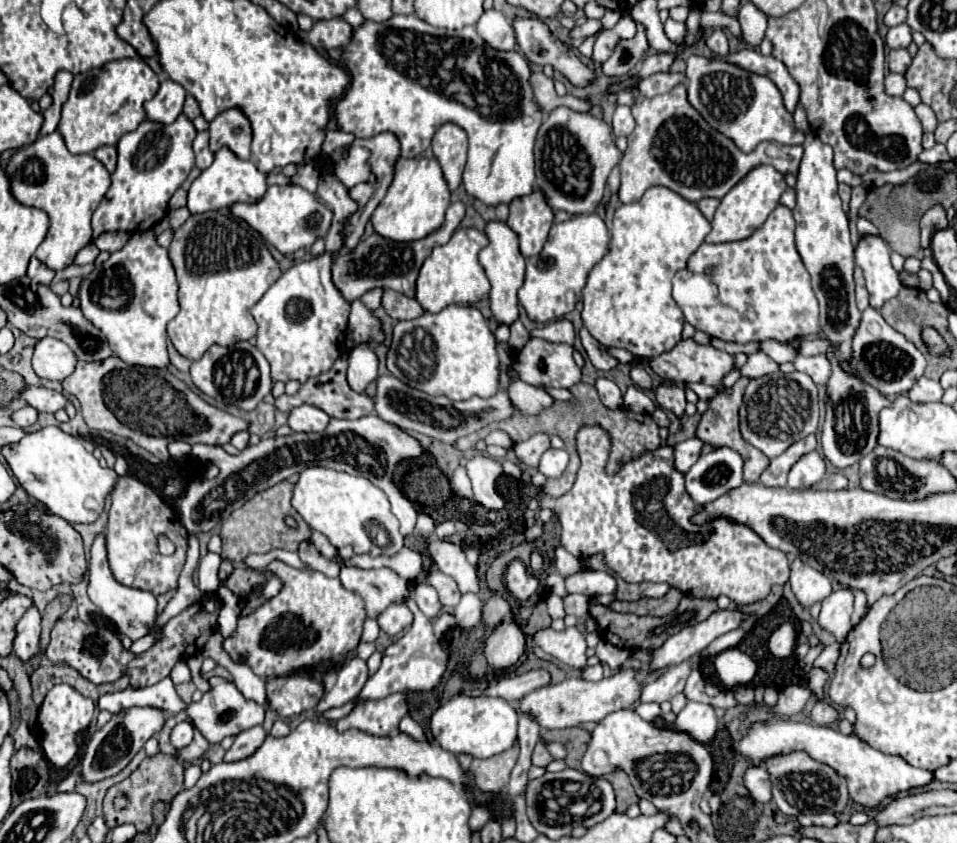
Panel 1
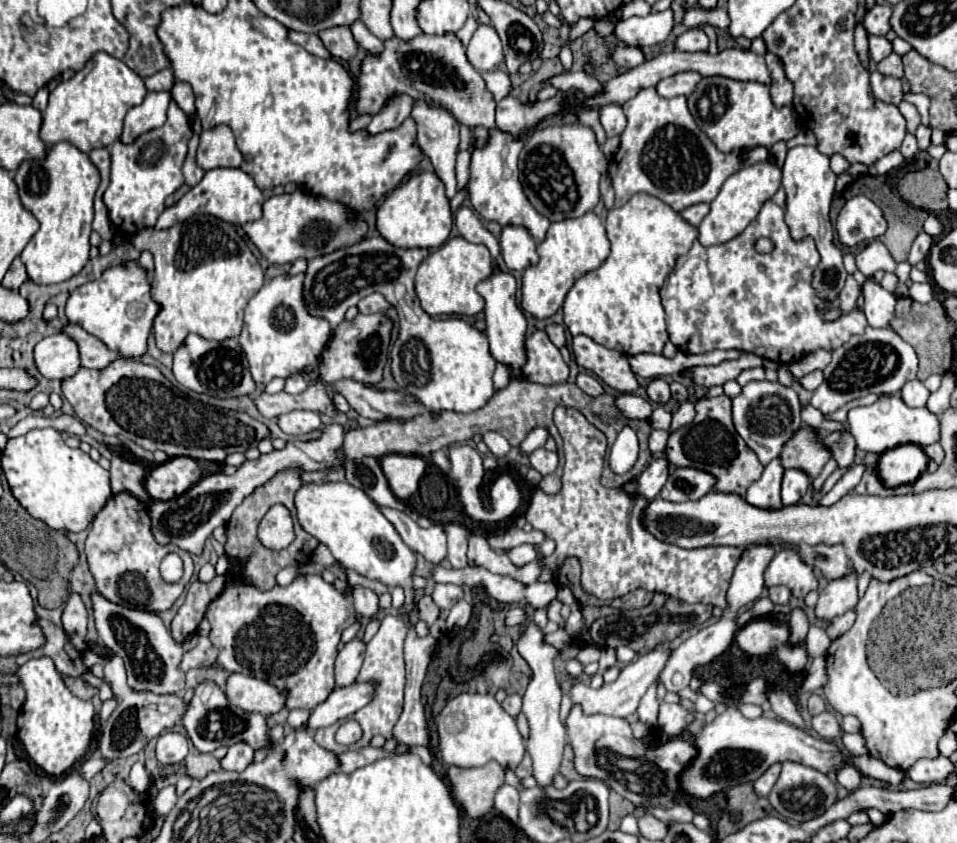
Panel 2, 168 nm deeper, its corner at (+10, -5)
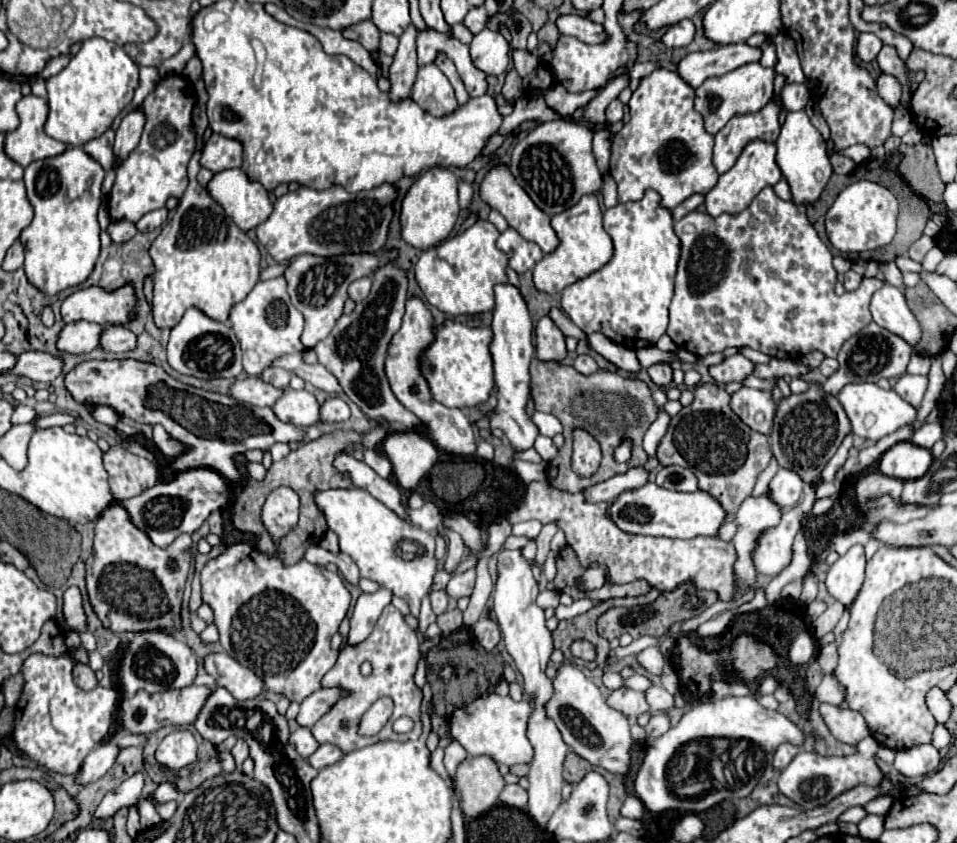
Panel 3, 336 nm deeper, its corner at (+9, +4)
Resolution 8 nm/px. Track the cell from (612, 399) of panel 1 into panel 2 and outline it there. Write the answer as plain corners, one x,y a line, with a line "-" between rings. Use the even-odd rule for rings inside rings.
578,374
578,378
576,378
576,384
588,394
588,396
600,396
600,394
604,394
604,388
602,388
602,384
594,378
594,376
590,376
590,374

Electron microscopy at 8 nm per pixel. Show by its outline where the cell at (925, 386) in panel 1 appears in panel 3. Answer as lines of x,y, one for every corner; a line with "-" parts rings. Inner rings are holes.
901,375
895,383
895,393
905,399
909,405
913,405
915,409
921,405
923,395
927,389
927,377
925,375

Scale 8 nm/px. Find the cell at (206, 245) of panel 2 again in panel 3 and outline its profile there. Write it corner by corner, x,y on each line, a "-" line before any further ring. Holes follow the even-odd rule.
201,77
195,81
197,107
193,111
197,131
197,151
189,161
189,187
179,201
179,207
171,213
169,223
151,245
151,259
155,263
153,275
153,317
157,327
175,327
189,307
201,309
207,317
225,323
233,303
243,301
245,293
259,281
259,249
257,245
225,215
223,207
197,183
199,153
203,145
203,131
207,129
205,101
207,89

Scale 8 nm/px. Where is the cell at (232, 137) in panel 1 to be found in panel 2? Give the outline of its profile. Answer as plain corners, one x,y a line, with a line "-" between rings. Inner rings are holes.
216,126
200,134
200,146
196,152
196,162
202,170
212,170
218,166
238,168
242,154
236,148
234,134
228,126

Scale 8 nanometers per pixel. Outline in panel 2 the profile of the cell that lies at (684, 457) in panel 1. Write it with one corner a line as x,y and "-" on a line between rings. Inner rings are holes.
656,458
650,462
650,466
640,476
626,482
624,490
630,494
638,492
646,498
656,498
664,486
664,482
668,480
668,468
670,468
668,458

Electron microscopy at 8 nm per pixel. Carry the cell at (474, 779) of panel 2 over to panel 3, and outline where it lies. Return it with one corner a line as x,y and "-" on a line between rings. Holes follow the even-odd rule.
467,757
455,775
455,785
461,791
461,809
465,817
477,817
489,811
505,781
491,757

